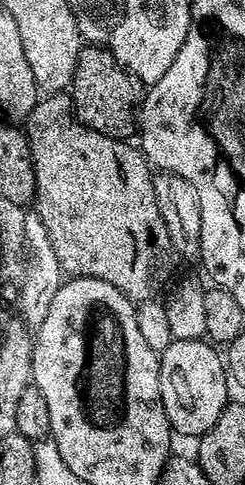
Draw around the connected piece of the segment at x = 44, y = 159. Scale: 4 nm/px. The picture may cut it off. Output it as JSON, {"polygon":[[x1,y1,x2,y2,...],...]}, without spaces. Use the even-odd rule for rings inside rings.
{"polygon":[[65,92,43,96,32,111,32,115,26,117,24,132,32,151,32,163,36,175,36,187,34,188,36,212,40,215,44,228,48,231,48,239,52,239,52,251,56,251,56,259,60,259,63,274,70,277,104,279,104,283,112,283,112,287,116,287,116,291,120,291,135,303,155,300,171,284,172,278,170,279,170,276,173,275,174,268,180,265,180,258,177,251,173,249,172,241,168,237,168,230,164,225,164,219,161,218,160,210,156,205,152,166,147,161,146,156,142,154,141,148,134,146,133,149,129,140,112,139,108,135,100,135,100,131,89,129,83,121,79,121,75,117,74,106]]}

